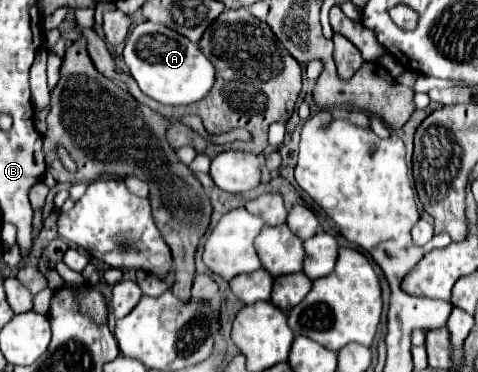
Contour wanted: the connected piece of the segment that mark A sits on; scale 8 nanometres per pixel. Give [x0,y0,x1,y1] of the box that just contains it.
[124,20,214,106]

